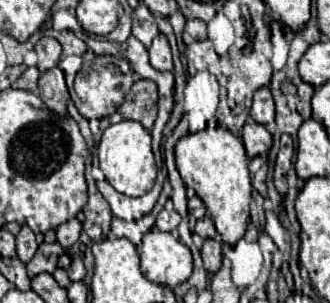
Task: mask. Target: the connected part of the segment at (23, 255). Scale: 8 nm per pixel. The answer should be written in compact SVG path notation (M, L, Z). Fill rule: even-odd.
M21 226L21 232L17 234L17 256L19 256L19 260L27 264L35 252L37 252L37 242L35 242L33 230L29 226Z

